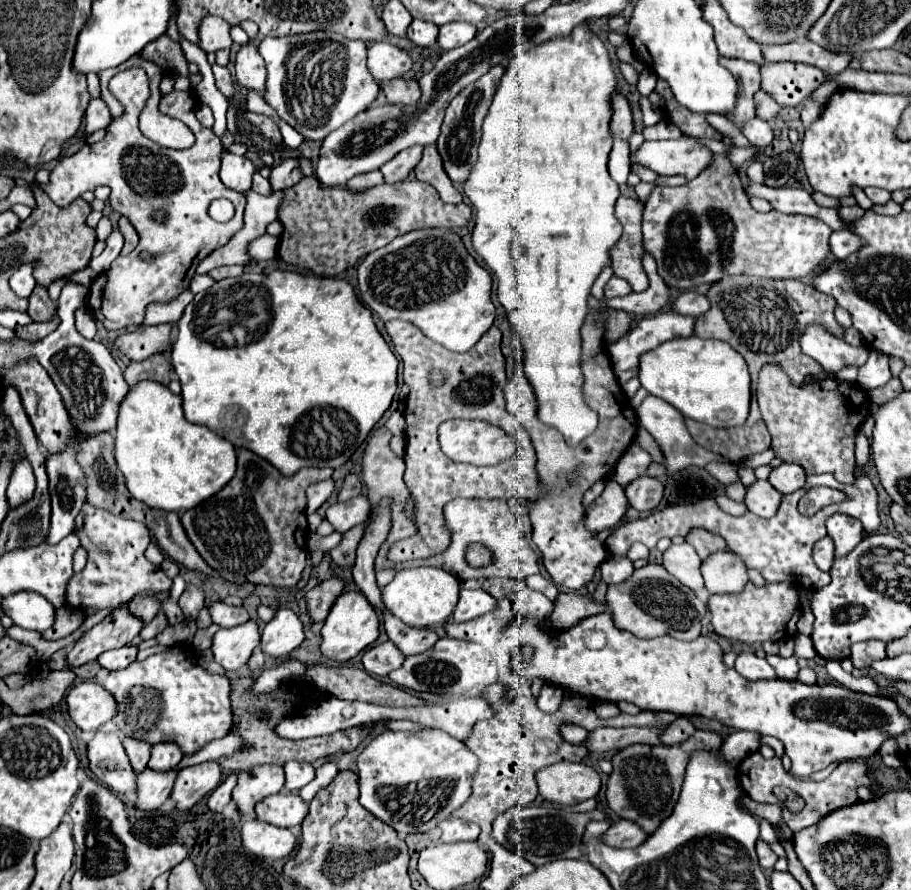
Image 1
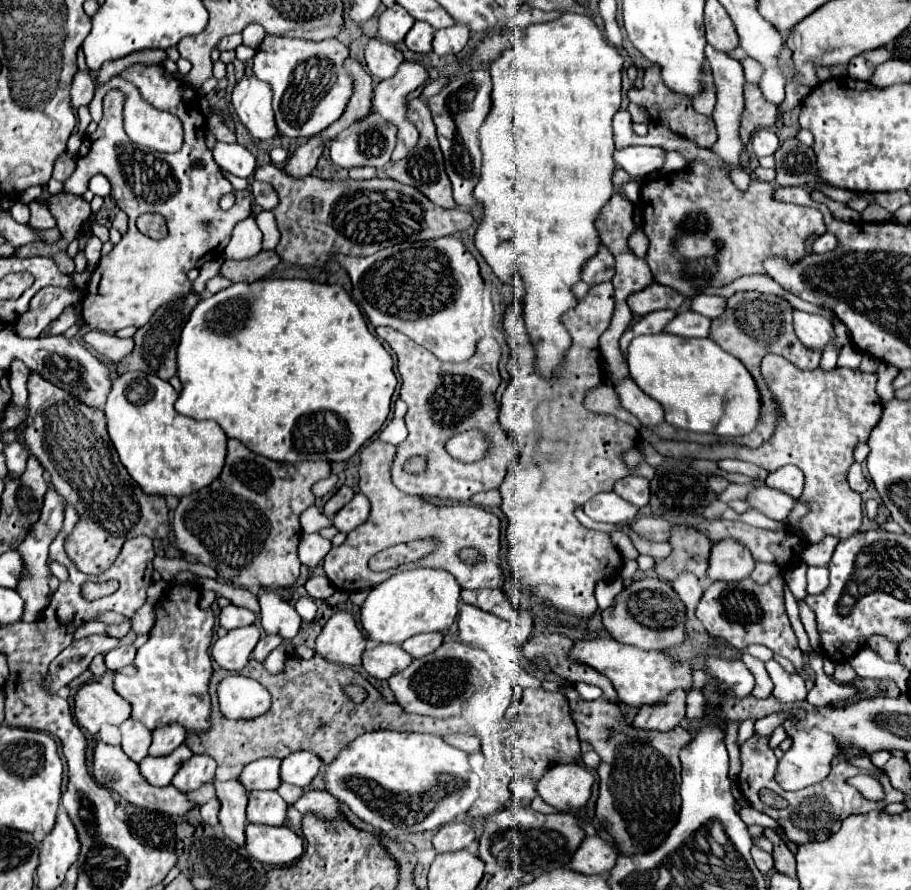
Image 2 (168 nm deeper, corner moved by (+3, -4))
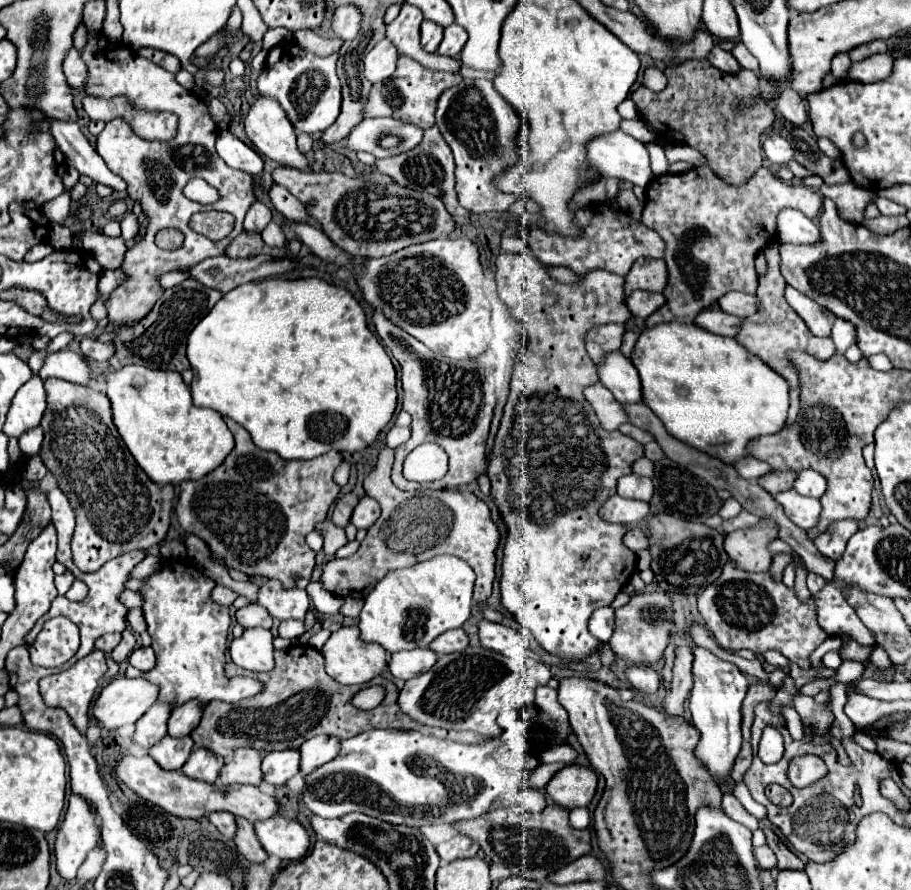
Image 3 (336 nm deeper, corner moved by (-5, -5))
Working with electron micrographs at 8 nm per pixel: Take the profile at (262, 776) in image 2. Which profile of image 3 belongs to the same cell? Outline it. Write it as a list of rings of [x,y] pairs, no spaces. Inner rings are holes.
[[[298,750],[270,752],[262,760],[264,782],[272,786],[284,786],[294,774],[298,774],[298,766],[300,766]]]

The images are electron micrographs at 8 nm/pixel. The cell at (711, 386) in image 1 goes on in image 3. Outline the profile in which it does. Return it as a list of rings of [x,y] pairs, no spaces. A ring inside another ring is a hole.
[[[670,322],[640,332],[640,338],[632,352],[632,362],[642,380],[644,404],[664,422],[666,430],[674,438],[726,464],[744,458],[746,444],[752,438],[776,434],[784,426],[788,414],[786,380],[780,378],[772,368],[768,368],[758,356],[744,350],[734,338],[710,334],[696,324]]]

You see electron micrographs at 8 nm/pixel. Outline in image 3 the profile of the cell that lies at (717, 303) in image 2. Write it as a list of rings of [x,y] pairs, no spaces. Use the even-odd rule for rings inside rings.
[[[730,292],[718,300],[718,306],[728,314],[734,314],[738,318],[748,318],[750,314],[756,312],[758,300],[756,296],[750,296],[744,292]]]

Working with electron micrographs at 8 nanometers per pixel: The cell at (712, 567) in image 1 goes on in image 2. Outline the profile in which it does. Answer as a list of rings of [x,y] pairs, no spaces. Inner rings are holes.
[[[722,539],[712,545],[708,577],[712,581],[738,581],[746,579],[754,571],[752,553],[740,545],[736,539]]]

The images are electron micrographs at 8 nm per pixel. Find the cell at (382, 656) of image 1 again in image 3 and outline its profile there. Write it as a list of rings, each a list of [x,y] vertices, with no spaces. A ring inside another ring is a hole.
[[[402,650],[398,654],[392,654],[388,660],[388,672],[394,678],[410,680],[426,670],[430,670],[436,662],[436,654],[432,650]]]

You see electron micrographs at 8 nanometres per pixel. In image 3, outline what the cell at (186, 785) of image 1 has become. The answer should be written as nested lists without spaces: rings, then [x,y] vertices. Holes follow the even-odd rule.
[[[198,748],[190,754],[188,762],[182,766],[182,772],[188,776],[188,778],[194,778],[194,780],[202,780],[202,782],[210,782],[214,784],[220,776],[220,770],[224,766],[224,760],[216,754],[212,754],[210,750],[204,750],[204,748]]]

